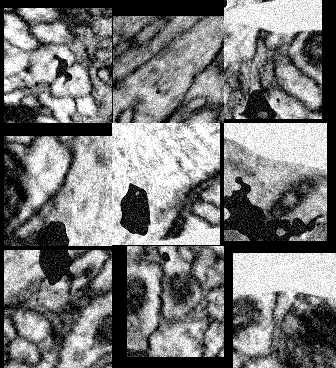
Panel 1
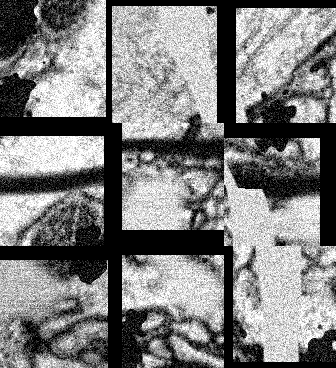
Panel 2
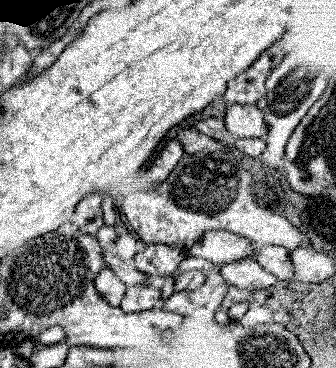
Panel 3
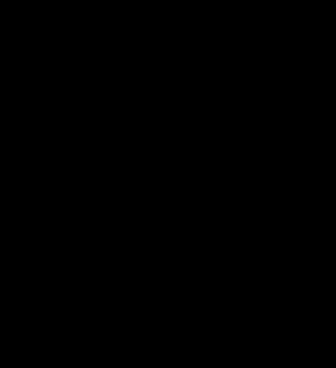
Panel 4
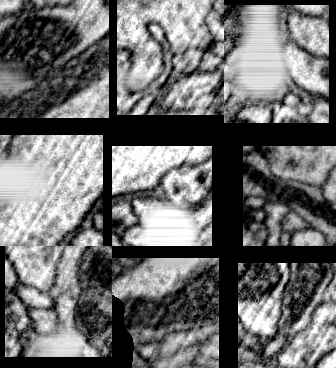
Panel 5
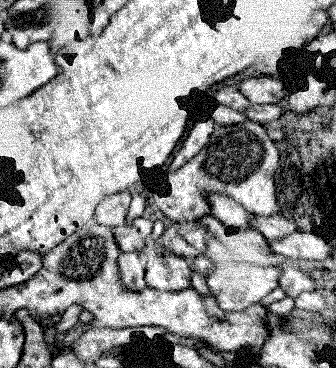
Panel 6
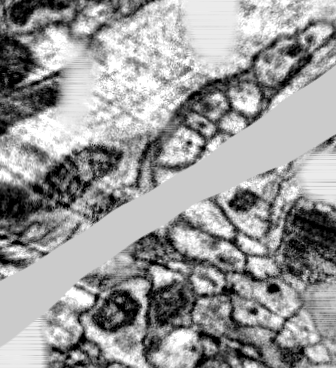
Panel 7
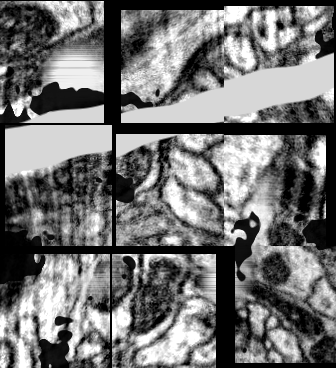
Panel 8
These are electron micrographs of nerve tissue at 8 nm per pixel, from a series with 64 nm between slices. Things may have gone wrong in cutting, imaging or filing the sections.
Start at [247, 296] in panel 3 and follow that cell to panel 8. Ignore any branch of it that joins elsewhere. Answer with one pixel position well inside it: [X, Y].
[325, 301]

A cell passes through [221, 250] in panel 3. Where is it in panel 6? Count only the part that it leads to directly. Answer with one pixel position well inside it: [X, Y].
[225, 209]

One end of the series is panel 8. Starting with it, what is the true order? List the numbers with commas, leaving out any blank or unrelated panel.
8, 5, 7, 1, 6, 2, 3

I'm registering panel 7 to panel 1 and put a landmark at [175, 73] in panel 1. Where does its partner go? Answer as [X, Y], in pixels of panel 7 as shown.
[66, 309]

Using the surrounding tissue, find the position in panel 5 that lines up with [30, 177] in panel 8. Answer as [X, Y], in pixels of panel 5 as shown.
[142, 297]

